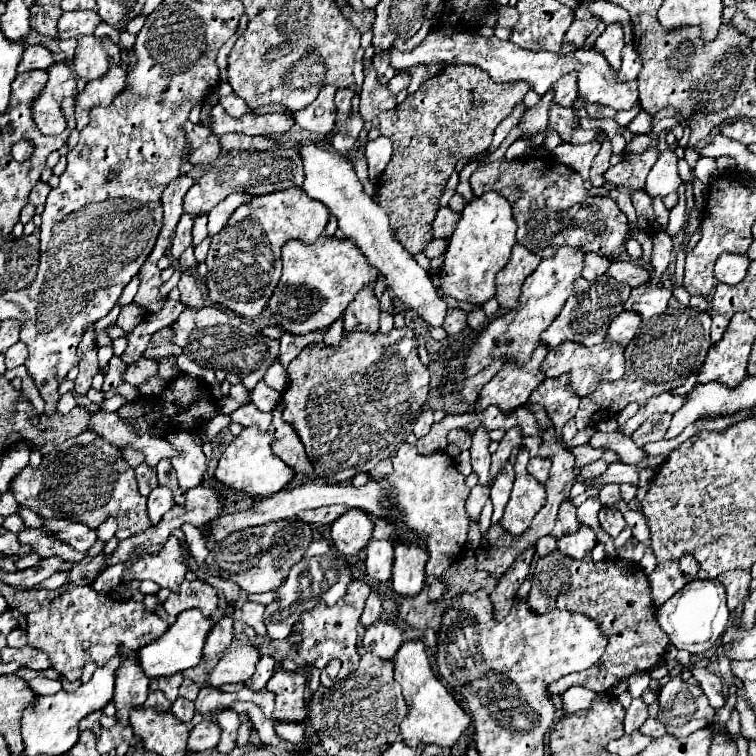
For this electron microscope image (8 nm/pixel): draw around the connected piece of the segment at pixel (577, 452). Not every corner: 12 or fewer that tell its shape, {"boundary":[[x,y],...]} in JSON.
{"boundary":[[590,444],[566,448],[576,456],[574,468],[596,462],[604,450]]}

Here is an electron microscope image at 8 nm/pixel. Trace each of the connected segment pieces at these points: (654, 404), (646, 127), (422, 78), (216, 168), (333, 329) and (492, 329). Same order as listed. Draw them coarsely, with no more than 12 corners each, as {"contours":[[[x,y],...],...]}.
{"contours":[[[660,394],[640,406],[638,414],[620,428],[632,436],[654,412],[674,414],[686,396]],[[644,110],[628,124],[632,134],[650,134],[652,116]],[[414,66],[408,72],[412,76],[408,94],[426,82],[442,66]],[[290,150],[222,154],[186,192],[184,212],[208,214],[232,192],[300,188]],[[338,320],[324,332],[324,342],[340,346],[344,326]],[[562,246],[492,318],[462,364],[522,366],[580,278],[584,252]]]}

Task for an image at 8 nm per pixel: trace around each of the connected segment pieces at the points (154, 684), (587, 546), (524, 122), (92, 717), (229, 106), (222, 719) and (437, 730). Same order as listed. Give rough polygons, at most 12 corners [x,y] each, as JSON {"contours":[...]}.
{"contours":[[[182,674],[156,678],[150,690],[160,690],[170,702],[178,698]],[[590,526],[558,540],[558,550],[570,558],[584,558],[596,544]],[[554,92],[528,108],[520,124],[522,140],[530,142],[532,134],[546,130],[548,110]],[[92,712],[80,722],[82,730],[100,736],[102,712]],[[234,94],[222,96],[218,102],[230,116],[240,118],[248,110],[244,100]],[[232,710],[216,714],[222,738],[216,750],[228,754],[236,746],[240,716]],[[424,642],[394,658],[406,746],[454,746],[470,726]]]}

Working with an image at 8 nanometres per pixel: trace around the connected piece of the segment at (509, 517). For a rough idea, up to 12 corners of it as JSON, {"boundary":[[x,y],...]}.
{"boundary":[[521,448],[516,480],[500,524],[520,536],[544,506],[546,490],[526,472]]}

